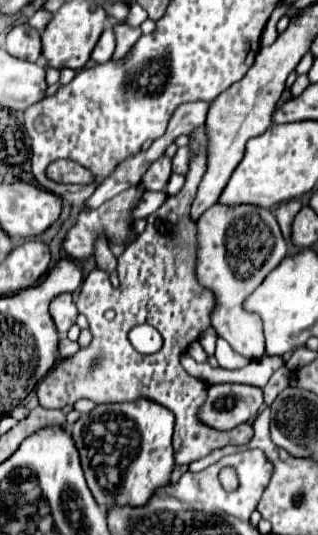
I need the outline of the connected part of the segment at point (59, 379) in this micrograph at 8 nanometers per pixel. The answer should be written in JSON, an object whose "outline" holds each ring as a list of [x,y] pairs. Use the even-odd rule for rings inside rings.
{"outline":[[[199,151],[189,161],[183,189],[177,195],[169,195],[155,215],[145,219],[145,231],[129,243],[125,253],[117,259],[117,287],[113,287],[107,273],[97,267],[87,275],[81,285],[77,309],[87,317],[93,341],[73,357],[61,359],[61,363],[55,365],[37,385],[39,405],[45,409],[63,409],[83,397],[95,403],[137,401],[143,397],[167,407],[175,415],[173,449],[177,465],[189,465],[225,445],[247,445],[253,437],[251,423],[241,423],[225,433],[199,423],[197,409],[207,397],[207,385],[179,365],[179,357],[211,325],[209,313],[215,303],[213,293],[201,287],[195,277],[197,237],[195,223],[189,221],[189,207],[203,175],[205,151]],[[107,309],[115,311],[113,321],[105,319]],[[139,323],[147,323],[163,335],[163,347],[157,353],[141,355],[131,345],[127,335]],[[93,359],[99,359],[99,363],[93,365]]]}

